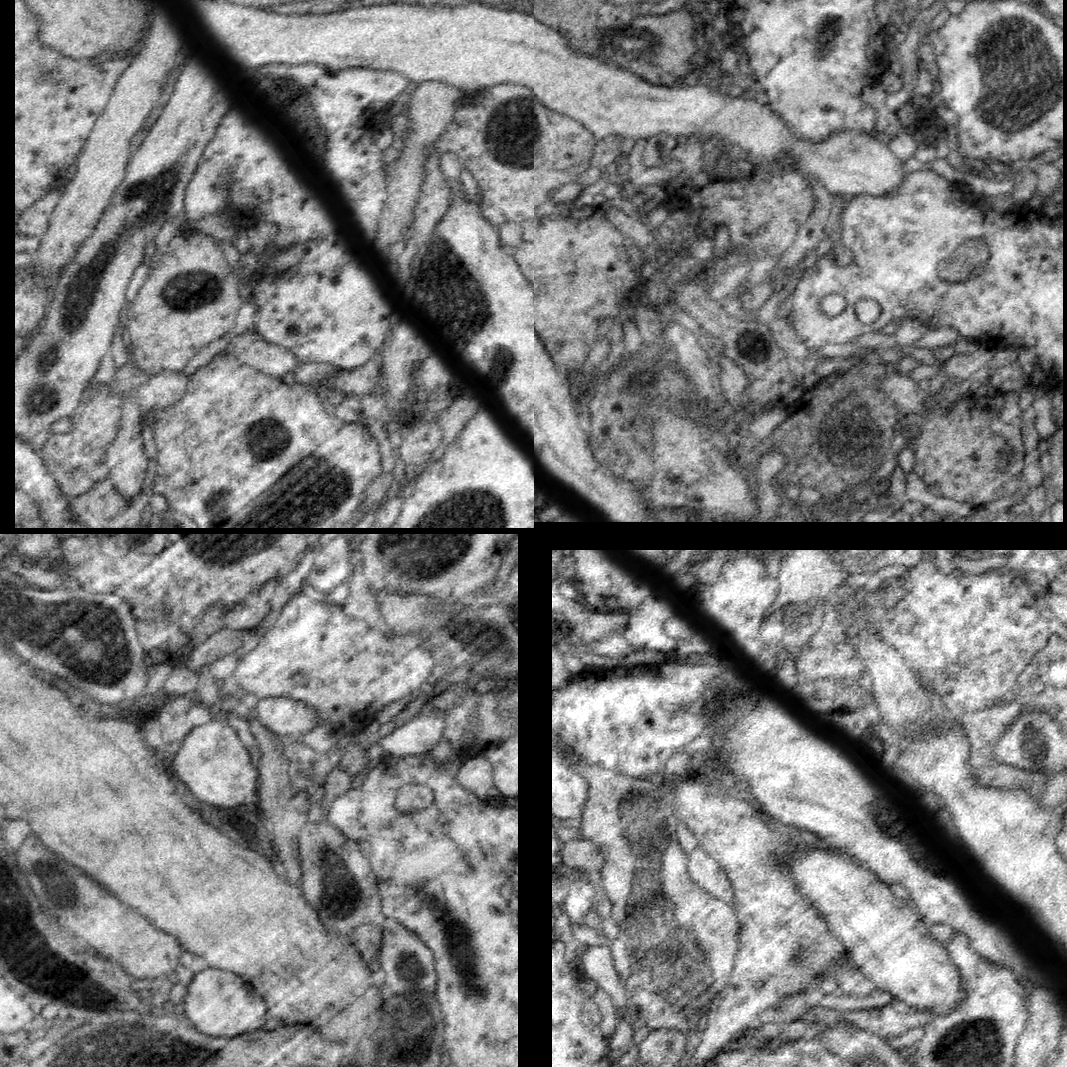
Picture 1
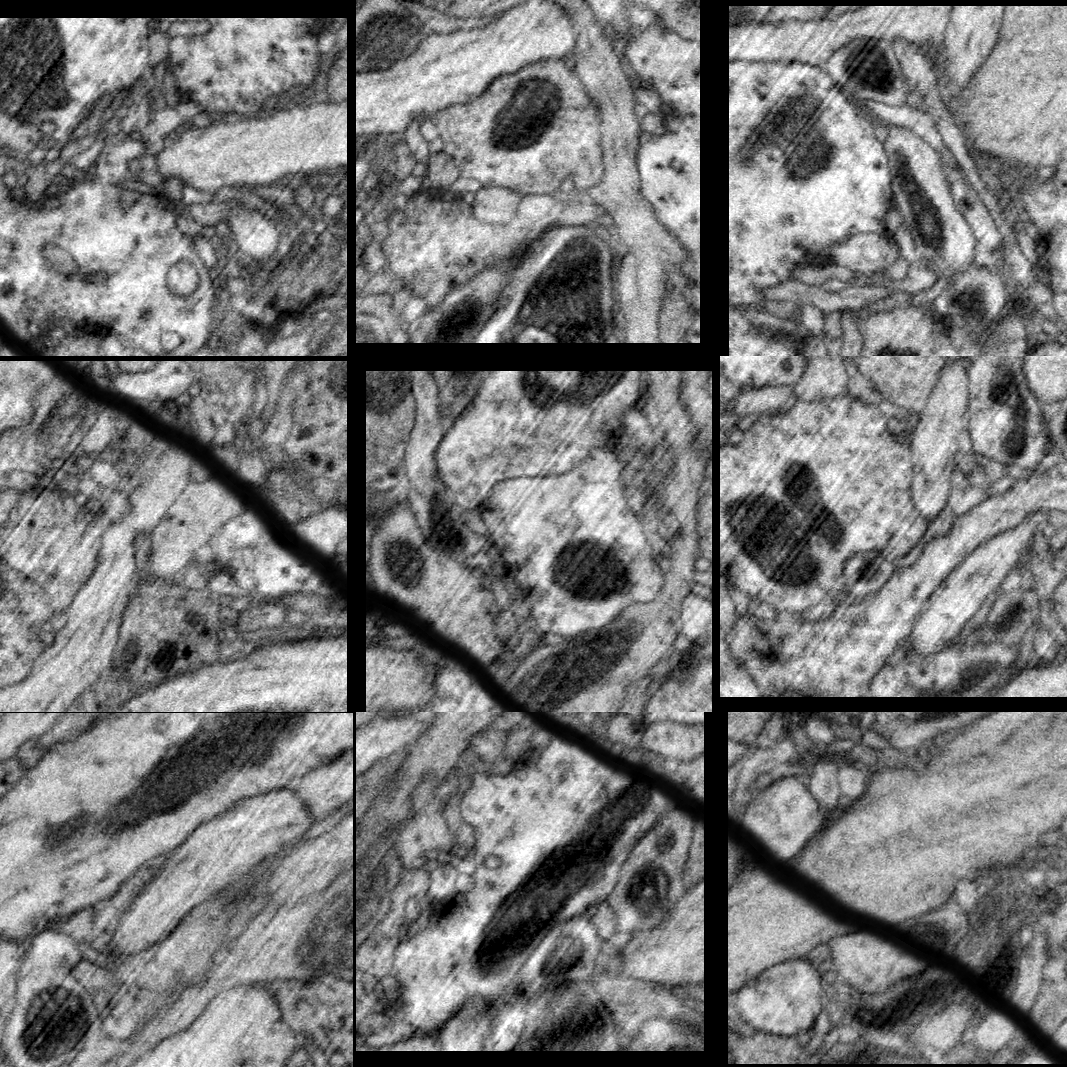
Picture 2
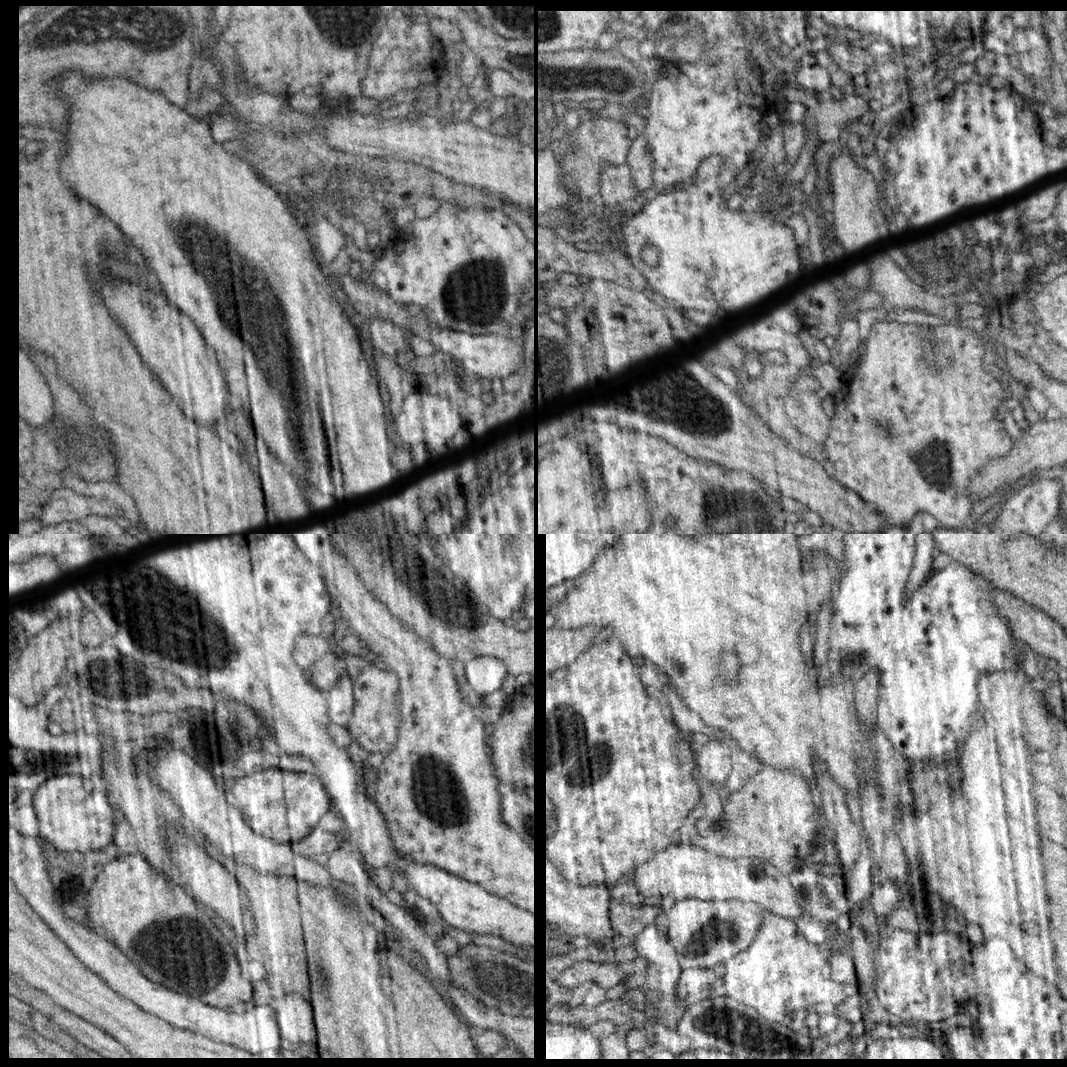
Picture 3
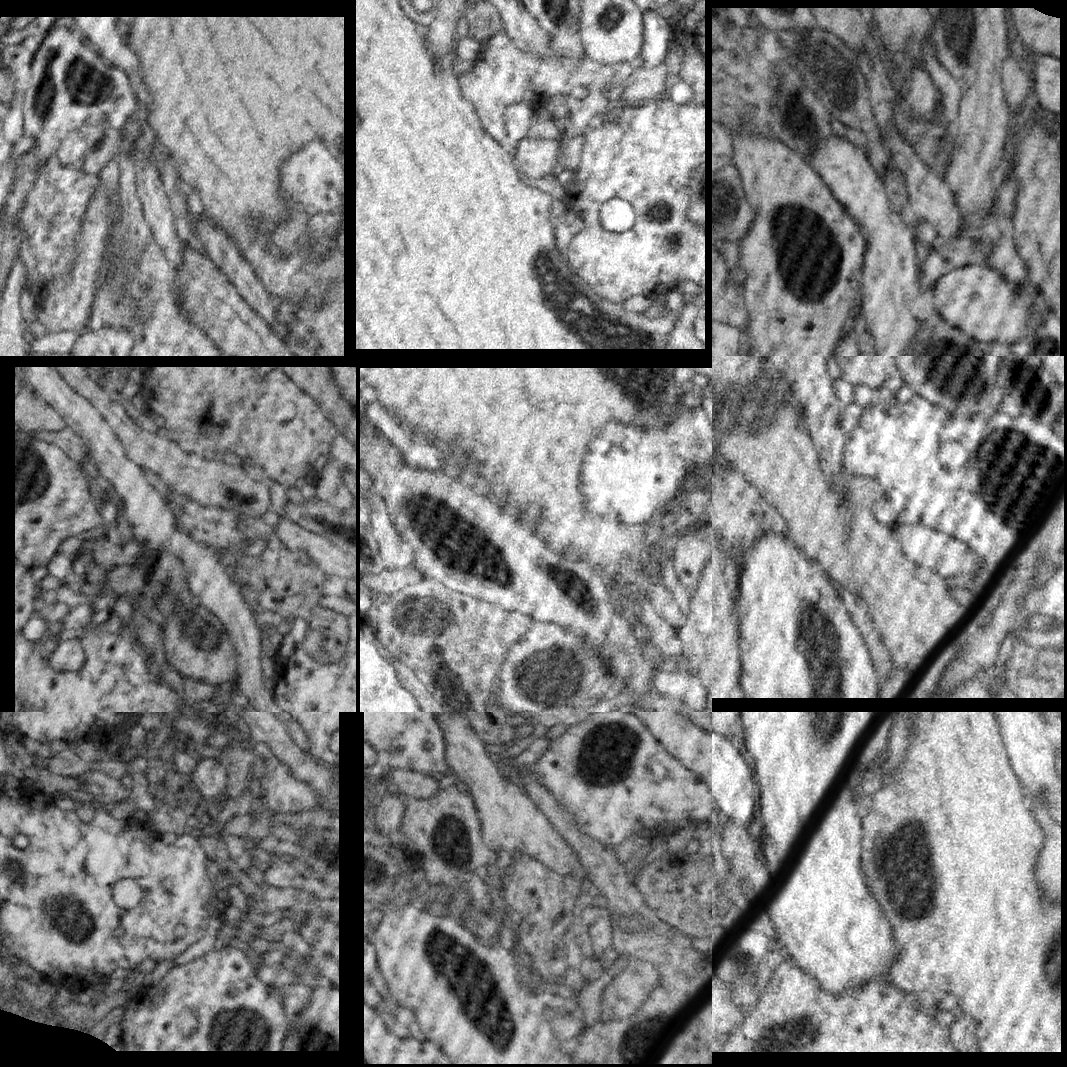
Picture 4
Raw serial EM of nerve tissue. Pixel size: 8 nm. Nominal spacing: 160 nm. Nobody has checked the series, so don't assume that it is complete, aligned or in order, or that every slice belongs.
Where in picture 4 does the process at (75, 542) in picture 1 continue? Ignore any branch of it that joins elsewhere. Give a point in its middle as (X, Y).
(648, 159)

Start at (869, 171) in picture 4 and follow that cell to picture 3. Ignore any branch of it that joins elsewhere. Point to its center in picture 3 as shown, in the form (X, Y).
(218, 611)

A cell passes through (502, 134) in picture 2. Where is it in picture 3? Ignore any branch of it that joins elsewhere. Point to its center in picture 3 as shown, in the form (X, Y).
(910, 428)

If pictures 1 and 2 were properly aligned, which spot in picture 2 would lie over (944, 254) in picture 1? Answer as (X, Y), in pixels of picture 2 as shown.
(77, 256)

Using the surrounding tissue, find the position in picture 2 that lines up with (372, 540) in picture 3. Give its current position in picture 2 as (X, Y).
(549, 702)

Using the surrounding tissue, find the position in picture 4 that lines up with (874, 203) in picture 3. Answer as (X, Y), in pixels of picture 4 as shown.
(200, 702)

